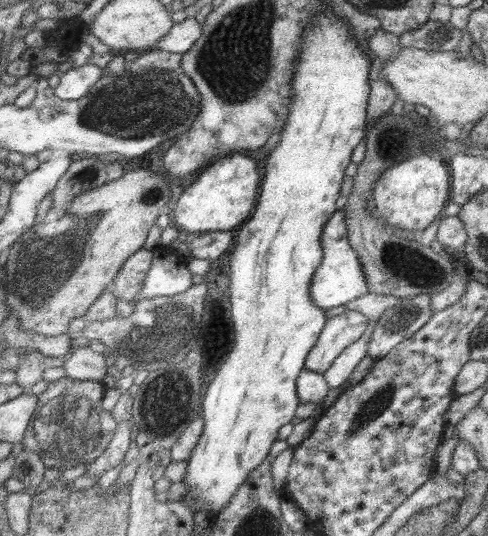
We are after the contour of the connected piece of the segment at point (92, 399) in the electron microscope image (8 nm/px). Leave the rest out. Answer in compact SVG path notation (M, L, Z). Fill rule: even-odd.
M64 376L49 382L45 391L36 397L39 406L24 433L21 442L23 449L35 452L41 458L44 466L49 468L55 467L64 470L80 463L91 463L108 446L117 424L110 412L101 408L100 401L105 390L104 384L100 381L78 381Z

